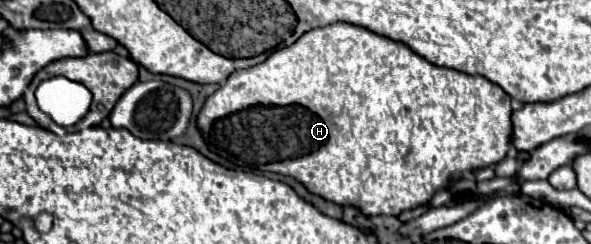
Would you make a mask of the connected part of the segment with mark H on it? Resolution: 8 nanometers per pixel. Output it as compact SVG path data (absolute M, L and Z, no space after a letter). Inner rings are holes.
M335 22L305 32L295 44L275 50L265 62L257 66L233 72L227 78L227 82L205 100L205 106L197 114L197 128L205 138L205 142L225 152L235 166L249 166L251 170L291 176L297 182L301 182L311 194L317 194L339 206L355 206L365 216L399 216L403 210L413 210L417 206L427 204L437 190L449 188L453 182L461 180L467 172L499 164L507 156L511 146L509 144L509 132L513 132L513 124L509 124L511 112L513 110L509 94L501 86L485 80L483 76L469 76L459 70L443 70L439 66L433 66L425 58L417 56L411 48L407 48L401 42L393 42L361 26Z

